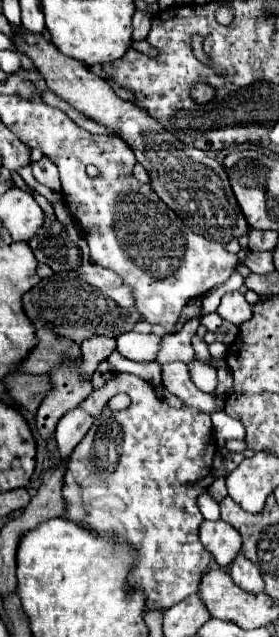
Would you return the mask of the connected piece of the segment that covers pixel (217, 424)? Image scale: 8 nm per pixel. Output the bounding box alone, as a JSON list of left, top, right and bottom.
[211,414,245,446]

